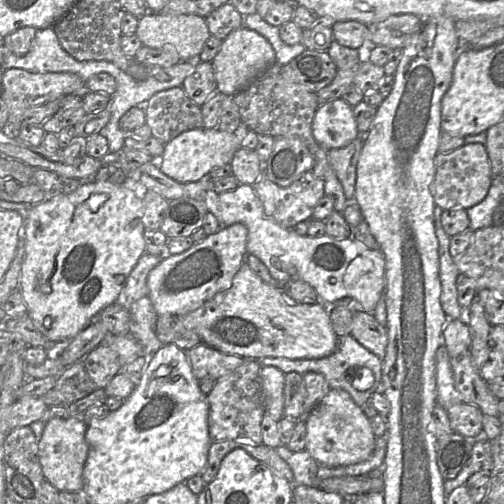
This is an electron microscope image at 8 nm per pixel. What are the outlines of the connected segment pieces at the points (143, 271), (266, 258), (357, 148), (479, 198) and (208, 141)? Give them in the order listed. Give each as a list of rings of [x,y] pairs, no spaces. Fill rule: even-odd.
[[[145,252],[127,277],[116,302],[129,310],[133,302],[148,296],[148,274],[162,259],[163,256]]]
[[[239,184],[235,190],[219,194],[216,218],[220,228],[235,223],[247,227],[247,253],[258,257],[279,283],[308,283],[315,289],[320,301],[333,302],[348,297],[356,300],[366,313],[375,310],[384,294],[386,262],[379,249],[372,250],[353,238],[301,236],[293,229],[281,227],[265,214],[252,185]]]
[[[361,135],[346,147],[327,150],[329,162],[348,200],[355,197],[356,168],[363,145],[364,135]]]
[[[464,144],[449,153],[438,153],[435,157],[435,178],[432,195],[435,204],[444,209],[468,209],[482,202],[492,185],[492,171],[484,144]]]
[[[241,122],[236,132],[226,132],[218,128],[195,128],[185,131],[165,144],[158,166],[165,175],[178,182],[206,180],[211,170],[232,161],[235,152],[241,147],[241,140],[249,130]]]

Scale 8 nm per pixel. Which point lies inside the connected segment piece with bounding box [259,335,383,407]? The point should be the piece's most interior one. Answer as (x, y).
(340, 369)

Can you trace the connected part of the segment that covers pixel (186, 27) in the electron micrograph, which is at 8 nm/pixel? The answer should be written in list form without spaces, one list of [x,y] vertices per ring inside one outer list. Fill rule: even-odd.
[[[147,12],[139,17],[135,34],[144,46],[176,53],[182,61],[198,59],[211,35],[204,17],[163,12]]]

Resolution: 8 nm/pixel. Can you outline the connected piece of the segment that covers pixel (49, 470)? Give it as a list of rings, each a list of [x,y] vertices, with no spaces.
[[[76,417],[53,418],[45,423],[38,440],[38,457],[45,479],[59,491],[78,492],[84,489],[83,470],[89,450],[85,438],[87,426],[82,418]]]

